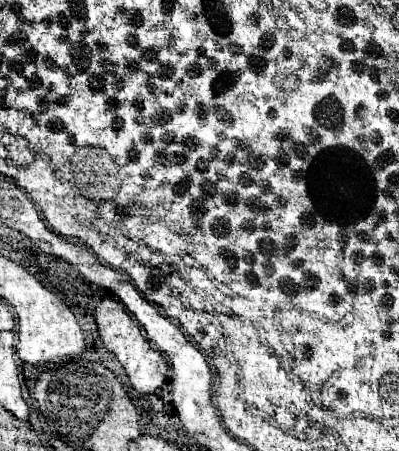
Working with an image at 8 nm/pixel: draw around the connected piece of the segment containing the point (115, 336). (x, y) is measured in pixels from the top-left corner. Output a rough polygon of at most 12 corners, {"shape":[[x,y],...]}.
{"shape":[[112,298],[96,308],[104,346],[132,388],[154,394],[166,360]]}

